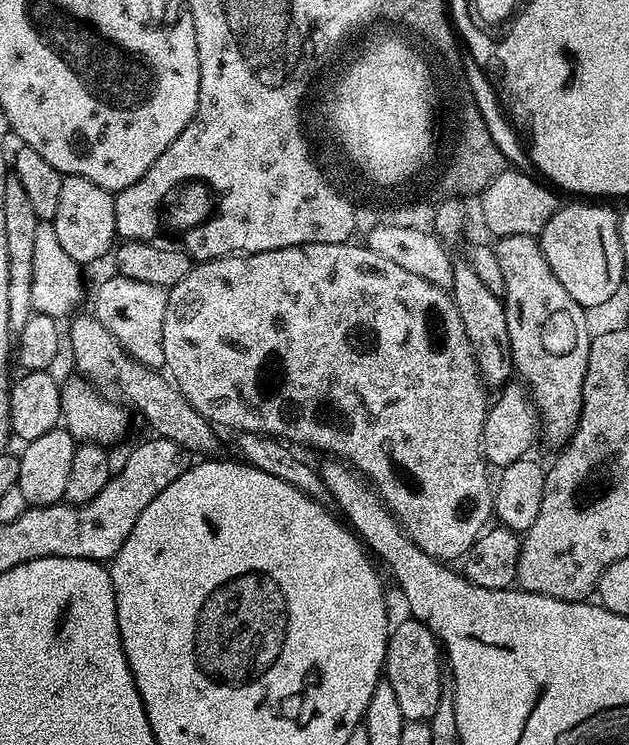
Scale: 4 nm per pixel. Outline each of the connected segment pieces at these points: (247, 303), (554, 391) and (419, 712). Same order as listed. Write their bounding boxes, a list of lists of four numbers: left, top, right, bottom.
[[162,243,494,562],[495,234,593,446],[383,618,446,721]]

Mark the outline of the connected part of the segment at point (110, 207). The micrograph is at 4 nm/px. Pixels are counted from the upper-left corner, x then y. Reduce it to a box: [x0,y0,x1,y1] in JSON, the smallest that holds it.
[54,176,118,266]

